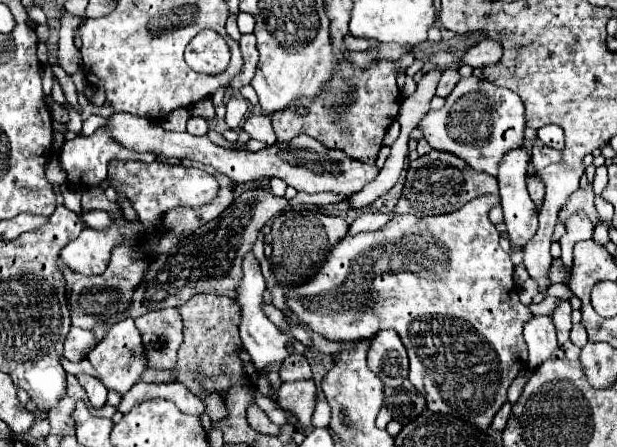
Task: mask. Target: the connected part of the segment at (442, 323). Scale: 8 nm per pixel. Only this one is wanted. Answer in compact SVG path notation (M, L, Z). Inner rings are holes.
M483 195L473 199L471 203L463 205L459 211L449 213L449 215L437 215L437 217L415 217L415 215L403 215L395 217L391 223L387 223L383 229L373 231L373 233L359 233L359 235L347 235L341 239L331 255L327 255L323 267L319 267L317 275L311 279L305 279L301 285L291 287L285 293L285 303L287 309L293 311L293 315L307 325L313 333L319 333L327 341L357 341L357 339L371 339L379 329L393 329L399 333L403 345L407 347L409 353L409 381L425 395L427 407L433 413L445 413L445 415L455 415L463 419L465 423L473 425L479 431L487 431L493 423L495 413L501 409L501 405L507 401L507 387L511 381L517 377L519 371L525 369L525 363L521 355L527 355L527 345L523 339L523 305L517 295L517 285L513 281L513 263L509 259L509 253L501 249L499 245L499 231L495 225L489 221L487 213L489 209L497 203L495 195Z

